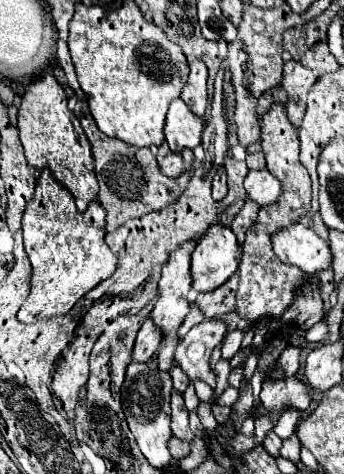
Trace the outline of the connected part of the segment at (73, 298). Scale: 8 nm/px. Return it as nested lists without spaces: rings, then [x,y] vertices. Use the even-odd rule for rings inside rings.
[[[48,168],[42,170],[22,218],[24,248],[32,262],[32,290],[18,310],[20,322],[32,324],[68,314],[86,292],[114,274],[118,258],[104,242],[104,216],[100,202],[90,202],[88,210],[80,214],[72,194],[52,178]]]

